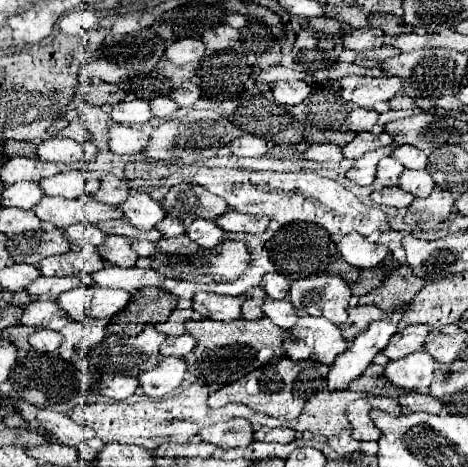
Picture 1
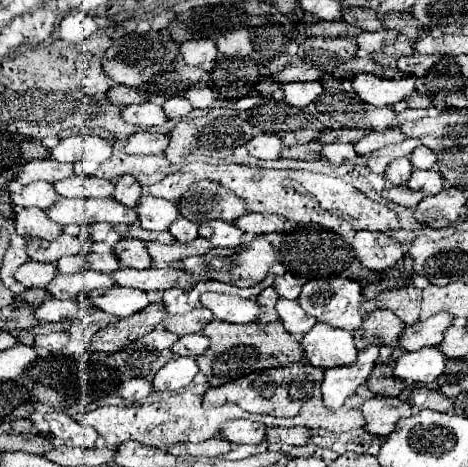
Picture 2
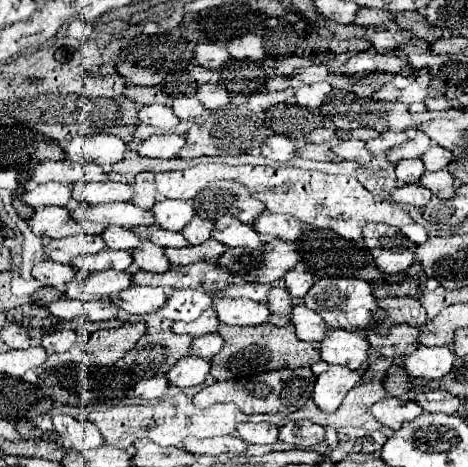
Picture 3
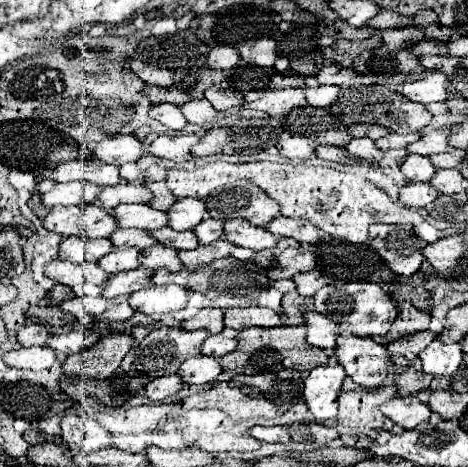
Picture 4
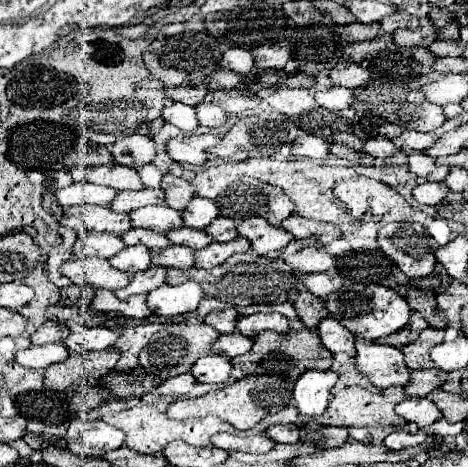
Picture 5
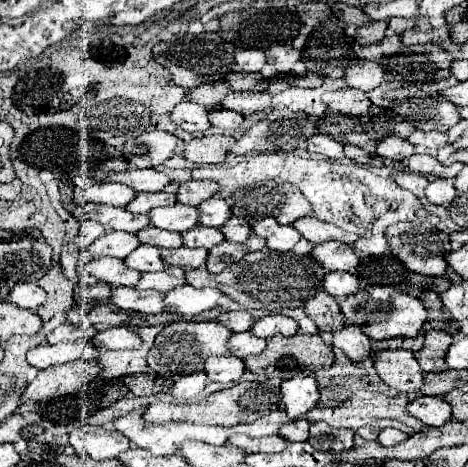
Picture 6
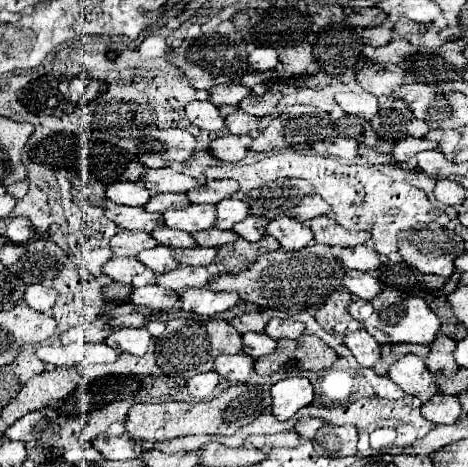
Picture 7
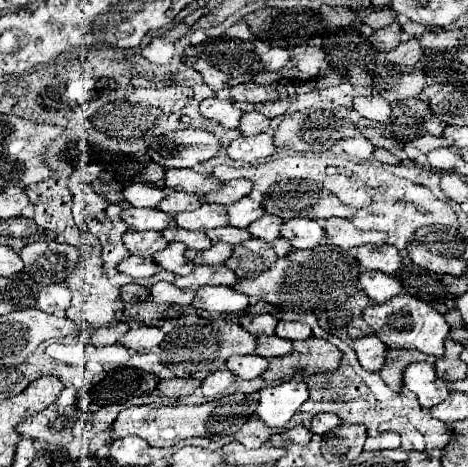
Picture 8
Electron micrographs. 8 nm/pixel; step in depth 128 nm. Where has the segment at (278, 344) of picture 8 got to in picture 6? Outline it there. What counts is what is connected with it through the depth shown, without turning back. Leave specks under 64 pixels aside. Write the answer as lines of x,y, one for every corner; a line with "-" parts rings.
250,332
232,334
232,340
228,340
228,350
236,358
246,358
250,354
260,354
266,348
266,340
252,336

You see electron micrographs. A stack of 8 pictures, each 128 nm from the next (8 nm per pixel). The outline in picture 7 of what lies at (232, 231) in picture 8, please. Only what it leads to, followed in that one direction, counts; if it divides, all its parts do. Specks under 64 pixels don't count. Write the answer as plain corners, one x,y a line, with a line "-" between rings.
212,226
212,228
206,228
206,230
194,232
192,238
196,238
196,246
220,248
224,244
232,244
238,236
232,230
218,230
216,226

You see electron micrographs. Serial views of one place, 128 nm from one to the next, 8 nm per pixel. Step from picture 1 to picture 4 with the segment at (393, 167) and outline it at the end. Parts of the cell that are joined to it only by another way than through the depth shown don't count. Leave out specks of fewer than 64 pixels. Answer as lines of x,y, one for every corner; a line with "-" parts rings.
408,154
404,158
400,170
408,182
428,182
436,172
432,162
424,156
418,156
418,154

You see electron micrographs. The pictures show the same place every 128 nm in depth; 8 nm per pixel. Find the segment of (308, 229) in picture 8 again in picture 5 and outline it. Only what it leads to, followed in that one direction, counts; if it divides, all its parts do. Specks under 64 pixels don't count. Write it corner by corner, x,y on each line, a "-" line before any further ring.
246,218
236,226
238,236
246,238
252,250
260,256
276,256
292,238
286,230
270,226
264,218

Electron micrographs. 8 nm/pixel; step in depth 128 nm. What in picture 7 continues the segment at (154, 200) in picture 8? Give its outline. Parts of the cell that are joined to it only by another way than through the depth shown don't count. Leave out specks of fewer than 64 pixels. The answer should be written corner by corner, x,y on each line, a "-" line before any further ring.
114,182
106,188
106,198
114,204
144,206
150,198
150,192
142,182

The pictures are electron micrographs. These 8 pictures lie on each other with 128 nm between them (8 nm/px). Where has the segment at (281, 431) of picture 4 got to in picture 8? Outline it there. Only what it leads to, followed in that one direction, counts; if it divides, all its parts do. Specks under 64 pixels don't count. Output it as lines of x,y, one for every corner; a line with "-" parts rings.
316,414
308,422
308,430
312,434
324,434
324,432
330,432
330,430
338,428
340,424
342,424
342,420
336,414

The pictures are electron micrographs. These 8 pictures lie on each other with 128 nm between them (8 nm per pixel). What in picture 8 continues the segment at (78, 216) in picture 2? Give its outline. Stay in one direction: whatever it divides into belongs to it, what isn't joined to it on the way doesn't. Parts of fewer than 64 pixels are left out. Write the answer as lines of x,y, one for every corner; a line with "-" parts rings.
202,204
192,212
176,214
176,224
184,230
206,232
212,228
228,226
228,216
226,216
226,208
220,204

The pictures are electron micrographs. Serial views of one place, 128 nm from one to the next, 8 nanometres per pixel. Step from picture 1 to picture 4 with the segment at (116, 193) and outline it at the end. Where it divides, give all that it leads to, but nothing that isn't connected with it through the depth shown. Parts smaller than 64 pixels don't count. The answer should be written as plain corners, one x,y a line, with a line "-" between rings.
164,178
150,182
148,188
152,190
152,200
148,202
152,208
166,212
168,206
172,206
172,204
176,202
176,196
166,188
166,180
164,180

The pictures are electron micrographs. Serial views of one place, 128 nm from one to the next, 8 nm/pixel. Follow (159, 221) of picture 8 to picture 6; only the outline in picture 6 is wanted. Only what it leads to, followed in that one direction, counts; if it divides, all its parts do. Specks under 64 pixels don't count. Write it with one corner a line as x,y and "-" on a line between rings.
108,204
78,206
76,216
84,218
84,220
94,220
94,222
102,224
106,230
122,230
122,232
130,232
130,234
136,234
138,230
146,228
150,222
146,214
132,214
126,208
116,208
116,206
108,206

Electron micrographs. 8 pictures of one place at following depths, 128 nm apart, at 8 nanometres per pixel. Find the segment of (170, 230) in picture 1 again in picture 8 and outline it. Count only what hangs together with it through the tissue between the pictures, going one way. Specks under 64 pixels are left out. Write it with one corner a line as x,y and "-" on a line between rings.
266,214
260,220
254,220
246,230
254,238
260,238
260,240
268,242
268,240
276,240
280,236
280,226
282,226
282,218
272,216
272,214

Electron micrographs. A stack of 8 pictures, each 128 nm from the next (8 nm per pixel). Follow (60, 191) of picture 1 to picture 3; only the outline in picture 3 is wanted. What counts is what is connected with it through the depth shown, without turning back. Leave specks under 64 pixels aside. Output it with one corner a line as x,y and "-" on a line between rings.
78,182
70,184
72,198
86,204
102,204
102,202
128,202
132,198
130,184
122,182

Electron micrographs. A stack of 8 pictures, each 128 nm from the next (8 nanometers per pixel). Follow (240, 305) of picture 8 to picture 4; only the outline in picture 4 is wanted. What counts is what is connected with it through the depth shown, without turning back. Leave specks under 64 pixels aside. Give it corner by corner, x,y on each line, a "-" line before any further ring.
166,284
166,286
148,286
140,292
132,292
128,296
130,306
136,312
142,314
168,314
174,310
180,310
186,306
188,290
178,284

